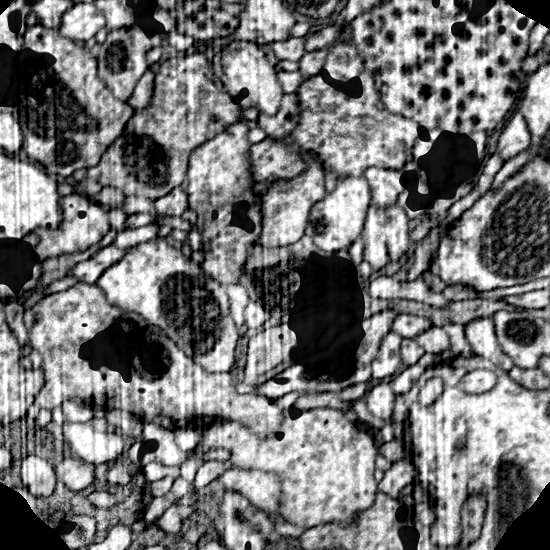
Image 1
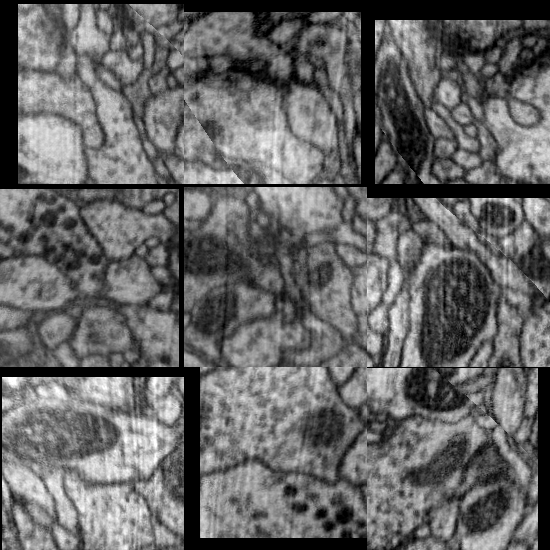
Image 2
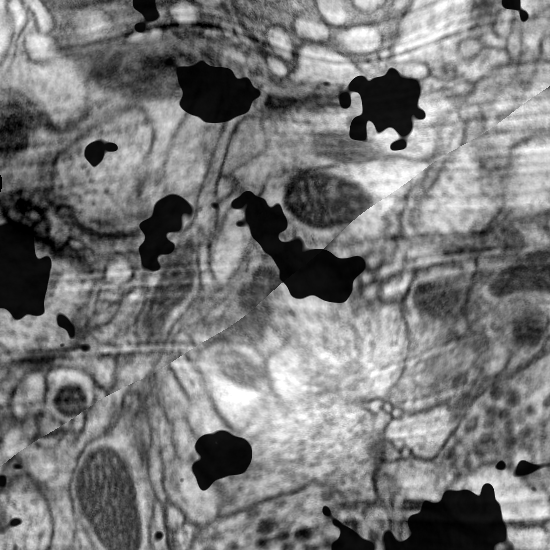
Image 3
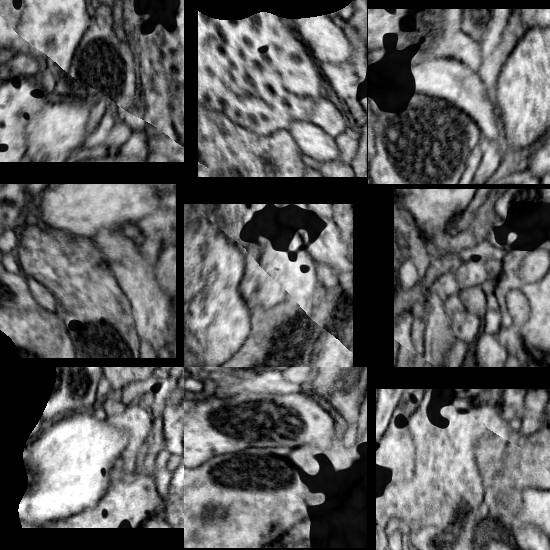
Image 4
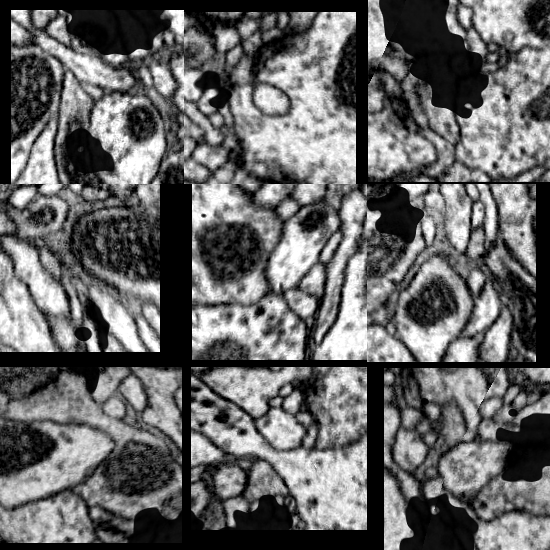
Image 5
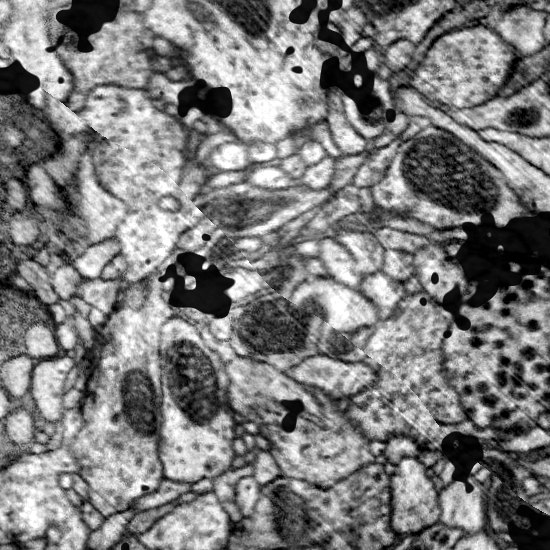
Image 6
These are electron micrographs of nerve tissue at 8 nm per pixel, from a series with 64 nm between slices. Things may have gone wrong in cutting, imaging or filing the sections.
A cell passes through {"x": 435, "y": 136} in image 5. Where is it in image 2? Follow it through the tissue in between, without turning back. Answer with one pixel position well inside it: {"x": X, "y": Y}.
{"x": 328, "y": 342}

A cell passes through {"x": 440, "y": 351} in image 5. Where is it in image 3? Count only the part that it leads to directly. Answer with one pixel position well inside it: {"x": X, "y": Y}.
{"x": 229, "y": 369}

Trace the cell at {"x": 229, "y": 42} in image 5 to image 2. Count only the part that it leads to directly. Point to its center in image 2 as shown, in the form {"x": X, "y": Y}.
{"x": 474, "y": 61}

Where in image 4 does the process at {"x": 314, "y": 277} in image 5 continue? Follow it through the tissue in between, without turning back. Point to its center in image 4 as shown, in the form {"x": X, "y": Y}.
{"x": 348, "y": 145}

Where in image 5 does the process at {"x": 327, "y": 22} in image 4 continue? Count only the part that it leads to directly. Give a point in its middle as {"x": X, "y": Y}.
{"x": 22, "y": 96}

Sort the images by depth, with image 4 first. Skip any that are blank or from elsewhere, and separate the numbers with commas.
4, 1, 6, 3, 2, 5

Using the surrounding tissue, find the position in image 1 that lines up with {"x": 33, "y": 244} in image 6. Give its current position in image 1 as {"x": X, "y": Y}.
{"x": 190, "y": 522}

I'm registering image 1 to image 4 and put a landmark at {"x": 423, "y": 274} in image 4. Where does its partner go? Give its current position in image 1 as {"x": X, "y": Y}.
{"x": 391, "y": 298}

